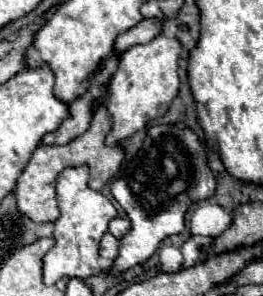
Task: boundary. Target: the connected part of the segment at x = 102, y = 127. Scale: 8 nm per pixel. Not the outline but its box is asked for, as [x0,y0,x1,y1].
[16,106,124,222]

